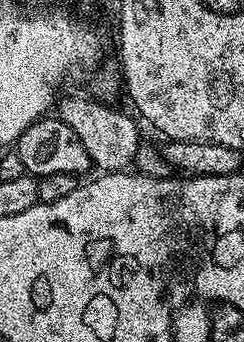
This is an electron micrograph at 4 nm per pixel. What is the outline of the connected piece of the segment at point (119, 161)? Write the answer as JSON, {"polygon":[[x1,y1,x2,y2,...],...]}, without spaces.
{"polygon":[[73,94,70,98,64,98,56,103,55,116,63,124,67,124,67,128,71,128,75,136,79,136,90,163,94,167,98,166,98,171,101,172,121,172,132,167,136,150,143,141,143,135,137,131,138,119,132,113,124,114,108,101,98,100,93,96,80,98]]}

